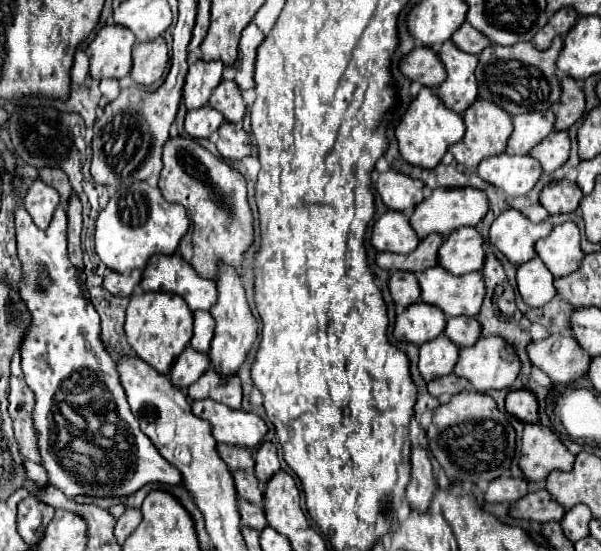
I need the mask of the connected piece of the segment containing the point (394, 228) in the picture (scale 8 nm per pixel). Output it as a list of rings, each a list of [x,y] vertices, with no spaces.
[[[387,210],[375,224],[371,232],[371,244],[377,252],[397,252],[407,254],[419,244],[409,218],[399,210]]]

